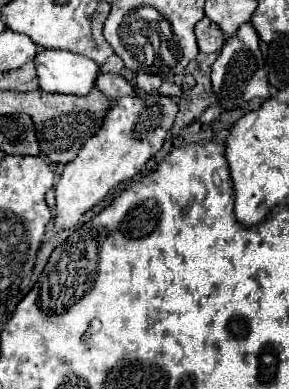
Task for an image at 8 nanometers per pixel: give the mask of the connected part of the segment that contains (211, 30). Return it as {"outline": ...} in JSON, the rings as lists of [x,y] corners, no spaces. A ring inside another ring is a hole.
{"outline":[[[203,17],[195,25],[195,35],[197,35],[197,43],[199,43],[201,53],[217,53],[225,43],[225,37],[219,31],[219,27],[215,23],[211,23],[207,17]]]}

